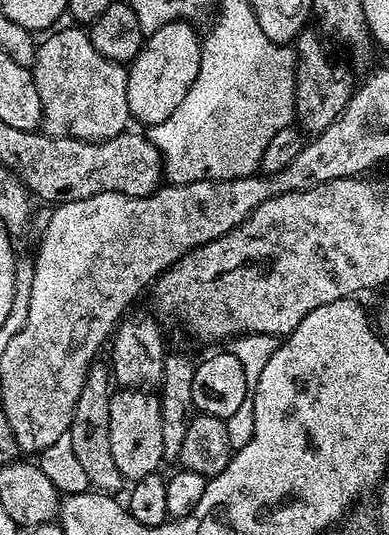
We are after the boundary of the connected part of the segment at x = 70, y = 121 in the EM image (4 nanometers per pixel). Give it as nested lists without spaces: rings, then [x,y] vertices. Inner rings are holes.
[[[70,25],[48,33],[44,37],[48,38],[38,43],[35,65],[30,67],[37,96],[41,96],[41,130],[51,138],[104,142],[124,133],[128,129],[127,122],[132,121],[127,95],[128,67],[101,56],[101,52],[93,48],[90,33],[78,25]]]

